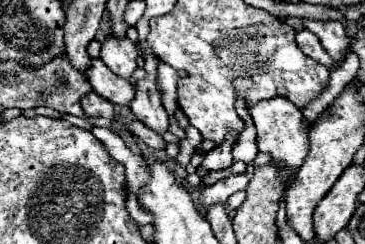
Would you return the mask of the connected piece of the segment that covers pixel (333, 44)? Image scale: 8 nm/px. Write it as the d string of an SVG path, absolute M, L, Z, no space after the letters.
M303 19L305 29L315 33L321 39L321 45L327 53L339 63L349 49L349 37L345 35L345 27L341 21L317 21L317 19Z

